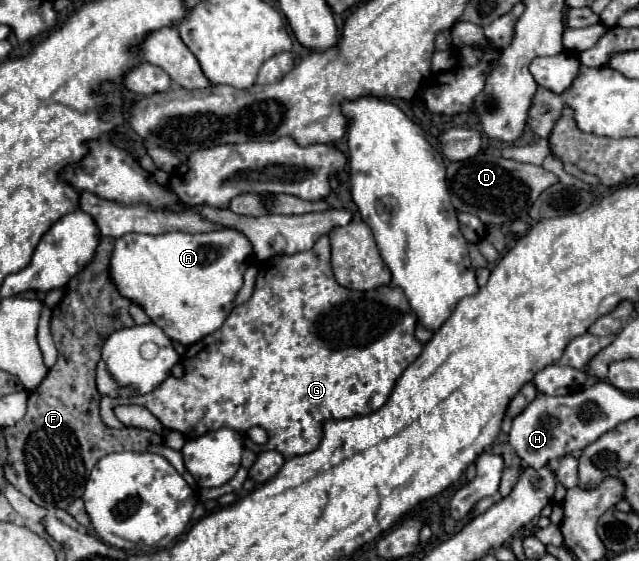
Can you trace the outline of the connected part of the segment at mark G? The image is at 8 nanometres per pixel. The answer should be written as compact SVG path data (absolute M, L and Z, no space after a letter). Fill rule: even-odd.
M323 236L307 252L291 256L281 254L259 264L253 296L245 304L235 306L217 332L201 338L185 350L181 360L185 374L181 378L167 378L151 394L139 398L103 396L99 402L103 424L109 428L123 428L111 410L117 404L141 404L167 430L181 432L185 440L227 426L239 432L245 438L245 446L257 454L279 450L285 458L293 458L319 446L325 420L353 418L379 410L387 402L399 374L403 374L423 350L423 344L415 338L417 316L403 290L397 286L383 286L377 294L373 290L355 292L339 286L331 272L329 250L329 236ZM253 426L261 426L269 434L267 444L257 446L249 440L247 430Z

